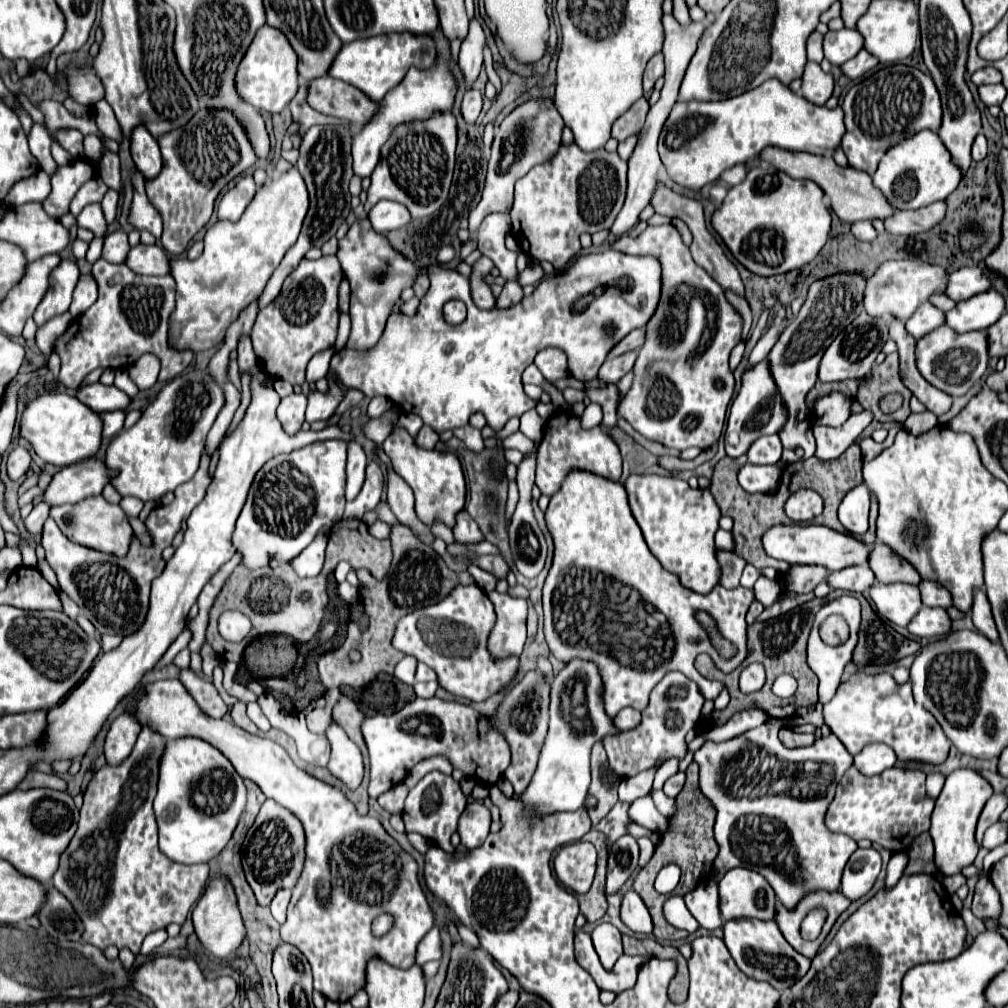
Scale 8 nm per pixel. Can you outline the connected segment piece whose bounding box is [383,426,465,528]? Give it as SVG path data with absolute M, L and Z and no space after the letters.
M397 426L391 436L383 442L385 454L391 458L393 468L415 492L415 510L423 524L441 522L449 528L455 526L457 514L465 508L465 476L461 470L461 462L453 452L439 452L439 450L423 450L413 444L409 432Z

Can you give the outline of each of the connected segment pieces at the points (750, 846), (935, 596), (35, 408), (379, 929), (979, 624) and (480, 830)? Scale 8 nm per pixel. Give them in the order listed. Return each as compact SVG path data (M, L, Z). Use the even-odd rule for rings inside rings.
M769 718L759 728L747 730L731 740L707 740L695 752L695 762L699 764L701 792L711 800L717 812L715 840L719 844L719 854L713 862L713 880L719 880L735 866L755 870L771 884L783 906L793 908L811 890L835 892L841 884L841 874L849 856L859 848L853 838L837 836L823 824L823 816L833 800L835 786L843 772L853 764L853 756L845 750L845 746L841 746L841 740L835 734L821 738L821 746L817 740L807 748L785 748L779 742L777 732L779 722L771 722Z
M921 580L919 582L919 592L921 592L921 602L923 606L939 606L939 608L949 608L951 606L951 594L937 582Z
M45 392L25 404L19 420L19 436L25 438L35 454L55 466L71 466L97 454L101 444L99 414L77 402L75 396L65 392Z
M379 914L375 920L373 920L372 933L376 937L385 935L389 930L393 928L393 916L391 914Z
M977 590L977 594L975 594L975 602L973 602L971 616L973 616L975 628L977 628L985 638L989 638L991 642L999 642L999 634L997 634L993 616L991 616L991 606L989 606L989 600L987 600L987 596L985 596L983 590Z
M479 800L469 802L467 808L463 810L461 818L459 818L461 844L465 848L481 846L489 834L489 826L491 826L491 814L485 808L485 804Z

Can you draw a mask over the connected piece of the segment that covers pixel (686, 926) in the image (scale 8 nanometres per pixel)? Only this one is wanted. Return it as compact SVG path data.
M669 896L665 906L663 906L663 912L665 912L665 918L675 928L681 928L681 930L687 930L687 932L699 930L699 924L695 922L695 918L690 914L681 896Z

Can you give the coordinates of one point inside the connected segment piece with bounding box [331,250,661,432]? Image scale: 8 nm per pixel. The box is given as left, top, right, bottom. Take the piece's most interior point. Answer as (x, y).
(443, 373)

